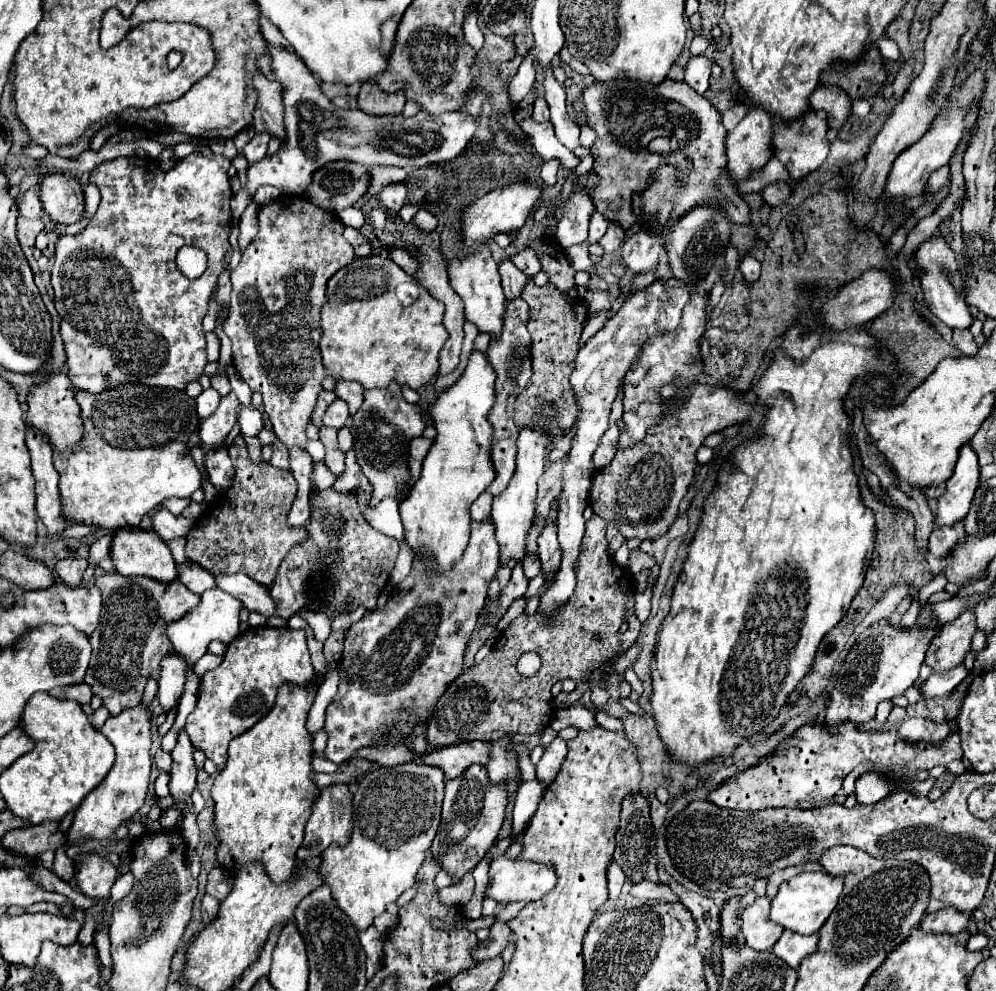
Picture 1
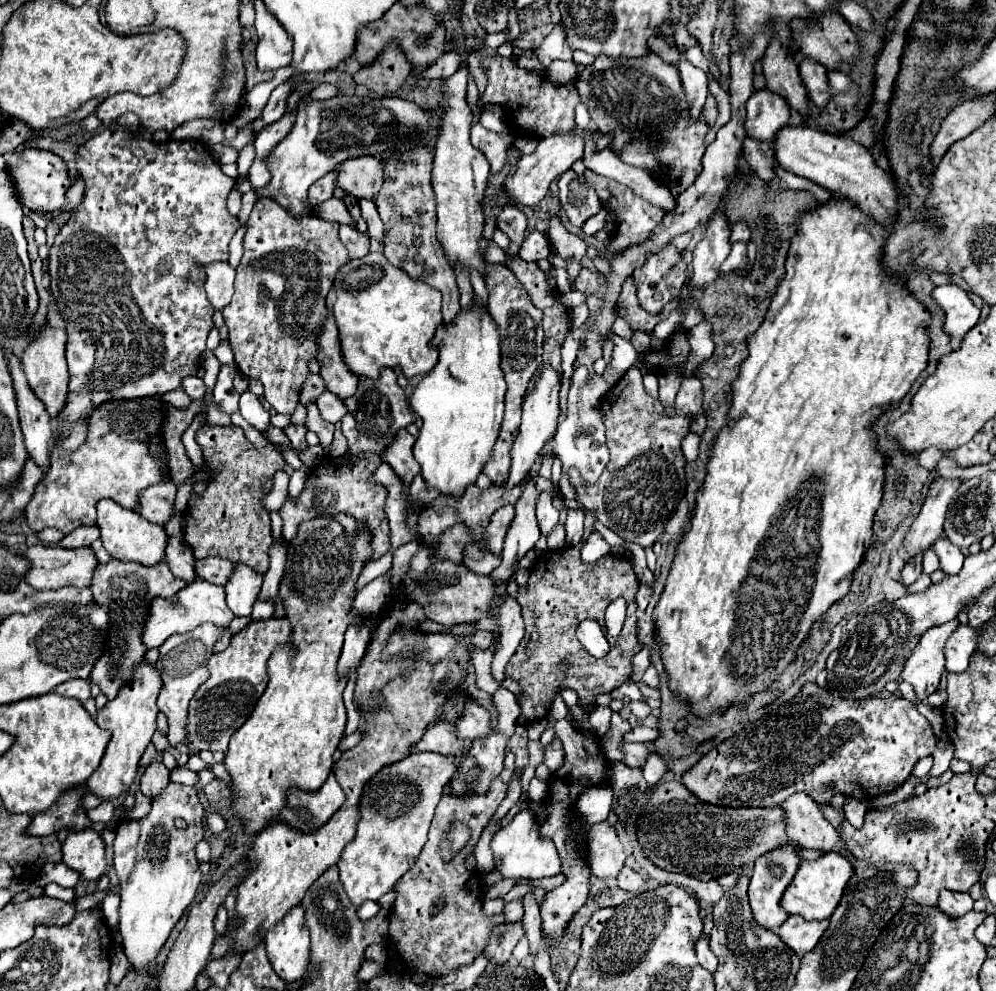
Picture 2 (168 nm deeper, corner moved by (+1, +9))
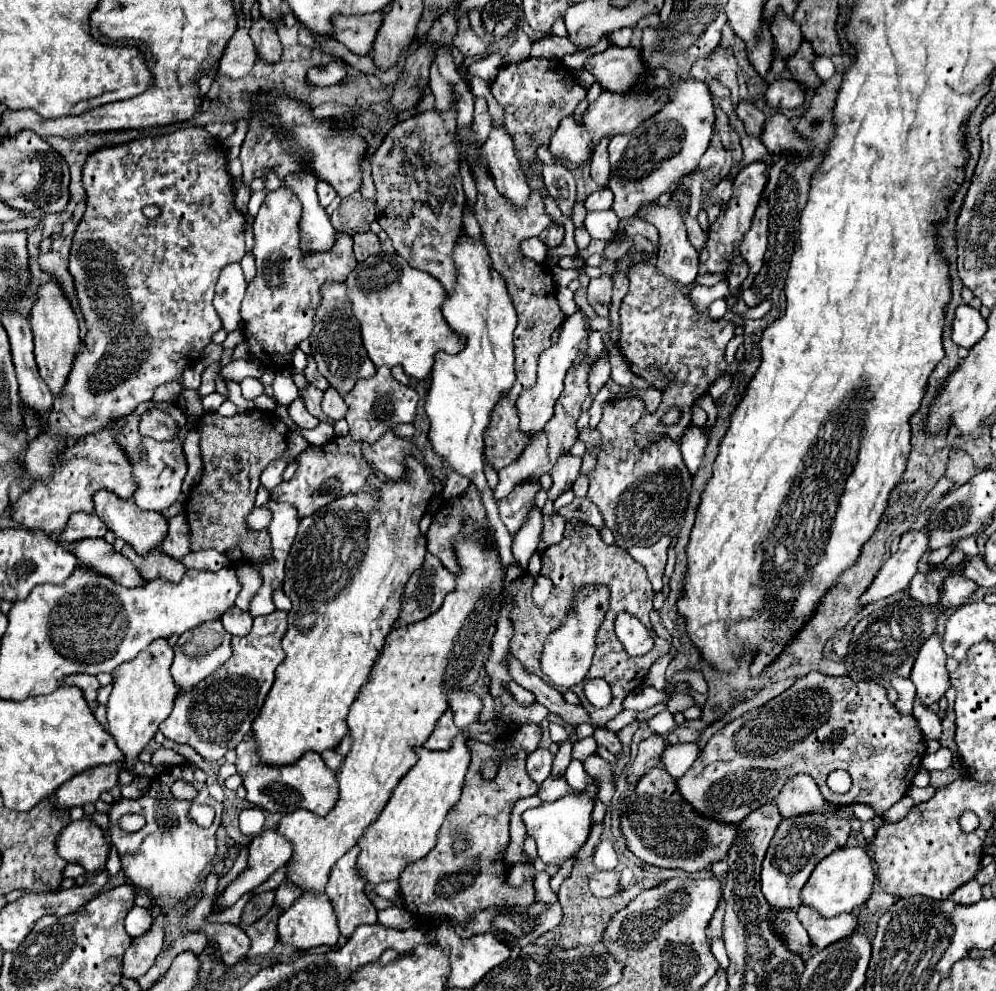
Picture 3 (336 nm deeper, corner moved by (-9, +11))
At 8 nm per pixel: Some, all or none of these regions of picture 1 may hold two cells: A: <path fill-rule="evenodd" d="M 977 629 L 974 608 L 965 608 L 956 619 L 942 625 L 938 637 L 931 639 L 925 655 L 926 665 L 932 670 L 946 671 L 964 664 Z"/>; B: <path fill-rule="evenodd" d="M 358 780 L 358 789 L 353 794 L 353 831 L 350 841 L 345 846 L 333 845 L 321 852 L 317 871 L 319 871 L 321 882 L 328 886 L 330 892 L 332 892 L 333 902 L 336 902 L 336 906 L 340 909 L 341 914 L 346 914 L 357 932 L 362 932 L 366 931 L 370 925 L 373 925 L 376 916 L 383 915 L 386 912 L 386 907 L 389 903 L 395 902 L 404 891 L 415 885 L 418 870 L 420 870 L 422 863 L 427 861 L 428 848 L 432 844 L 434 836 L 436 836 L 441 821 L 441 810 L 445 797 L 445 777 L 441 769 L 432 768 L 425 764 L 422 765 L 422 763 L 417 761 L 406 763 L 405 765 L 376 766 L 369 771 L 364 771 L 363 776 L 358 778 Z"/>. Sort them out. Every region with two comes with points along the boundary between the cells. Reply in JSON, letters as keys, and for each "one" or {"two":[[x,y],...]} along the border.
{"A":"one","B":"one"}

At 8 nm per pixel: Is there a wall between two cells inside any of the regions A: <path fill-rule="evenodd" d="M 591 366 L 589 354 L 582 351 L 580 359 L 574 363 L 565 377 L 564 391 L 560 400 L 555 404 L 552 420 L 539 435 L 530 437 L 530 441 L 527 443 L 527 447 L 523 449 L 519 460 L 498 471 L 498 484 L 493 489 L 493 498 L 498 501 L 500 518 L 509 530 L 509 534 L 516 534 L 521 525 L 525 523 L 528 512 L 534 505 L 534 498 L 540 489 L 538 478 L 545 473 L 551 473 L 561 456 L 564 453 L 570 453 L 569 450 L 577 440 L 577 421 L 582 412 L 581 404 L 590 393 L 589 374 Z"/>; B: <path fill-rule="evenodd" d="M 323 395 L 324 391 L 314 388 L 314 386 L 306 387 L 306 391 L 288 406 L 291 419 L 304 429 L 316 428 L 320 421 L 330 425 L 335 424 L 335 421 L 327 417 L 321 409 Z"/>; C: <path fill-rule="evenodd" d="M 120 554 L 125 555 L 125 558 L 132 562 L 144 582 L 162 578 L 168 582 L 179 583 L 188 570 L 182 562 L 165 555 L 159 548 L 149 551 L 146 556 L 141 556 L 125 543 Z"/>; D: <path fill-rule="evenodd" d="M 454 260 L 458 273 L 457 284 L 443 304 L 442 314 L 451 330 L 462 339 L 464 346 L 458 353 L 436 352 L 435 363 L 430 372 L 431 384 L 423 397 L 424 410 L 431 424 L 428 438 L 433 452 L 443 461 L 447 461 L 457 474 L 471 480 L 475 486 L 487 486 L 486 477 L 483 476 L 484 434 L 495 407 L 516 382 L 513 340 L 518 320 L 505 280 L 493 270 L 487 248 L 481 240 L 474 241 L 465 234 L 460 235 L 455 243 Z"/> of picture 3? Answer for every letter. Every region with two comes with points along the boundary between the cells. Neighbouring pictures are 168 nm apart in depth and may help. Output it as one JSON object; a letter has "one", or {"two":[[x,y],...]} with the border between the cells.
{"A":{"two":[[537,480],[532,479],[528,482],[517,484],[504,497],[497,500]]},"B":{"two":[[301,396],[304,406],[319,421]]},"C":"one","D":"one"}

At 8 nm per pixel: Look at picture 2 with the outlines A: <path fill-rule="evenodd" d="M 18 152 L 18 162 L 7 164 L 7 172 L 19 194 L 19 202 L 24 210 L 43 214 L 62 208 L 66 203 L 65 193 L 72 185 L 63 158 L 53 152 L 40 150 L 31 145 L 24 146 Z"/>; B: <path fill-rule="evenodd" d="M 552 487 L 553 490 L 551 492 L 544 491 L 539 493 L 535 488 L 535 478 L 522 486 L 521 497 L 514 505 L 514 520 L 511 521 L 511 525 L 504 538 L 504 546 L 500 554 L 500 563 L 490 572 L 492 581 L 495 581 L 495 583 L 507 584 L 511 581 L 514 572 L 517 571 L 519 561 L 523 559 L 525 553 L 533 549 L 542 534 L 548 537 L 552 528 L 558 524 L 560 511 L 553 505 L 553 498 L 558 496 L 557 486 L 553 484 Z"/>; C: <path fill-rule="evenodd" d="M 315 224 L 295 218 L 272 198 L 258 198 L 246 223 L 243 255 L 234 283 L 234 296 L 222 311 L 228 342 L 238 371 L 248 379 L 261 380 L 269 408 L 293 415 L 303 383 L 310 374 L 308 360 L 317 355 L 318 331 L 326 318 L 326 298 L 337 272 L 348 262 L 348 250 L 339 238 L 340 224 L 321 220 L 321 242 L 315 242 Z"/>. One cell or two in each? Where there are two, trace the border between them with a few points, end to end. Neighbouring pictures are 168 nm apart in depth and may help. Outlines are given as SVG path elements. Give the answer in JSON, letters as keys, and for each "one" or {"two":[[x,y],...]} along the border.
{"A":"one","B":{"two":[[539,493],[535,502],[535,516],[542,533]]},"C":"one"}

